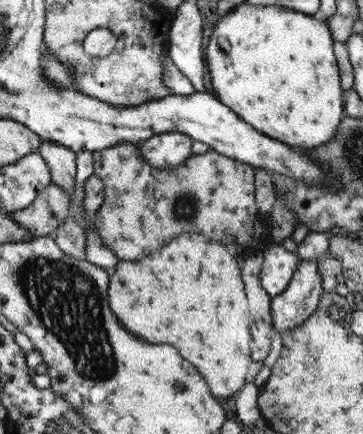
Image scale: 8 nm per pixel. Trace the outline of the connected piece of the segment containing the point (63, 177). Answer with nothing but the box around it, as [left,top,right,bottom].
[39,139,77,196]

